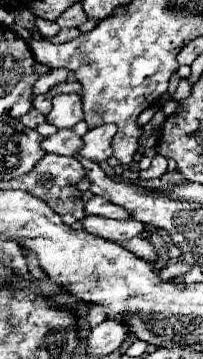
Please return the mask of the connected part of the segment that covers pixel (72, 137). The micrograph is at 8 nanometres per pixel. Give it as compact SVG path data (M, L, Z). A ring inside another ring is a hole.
M59 129L57 133L43 139L41 147L47 153L57 155L75 155L83 147L83 139L73 129Z

